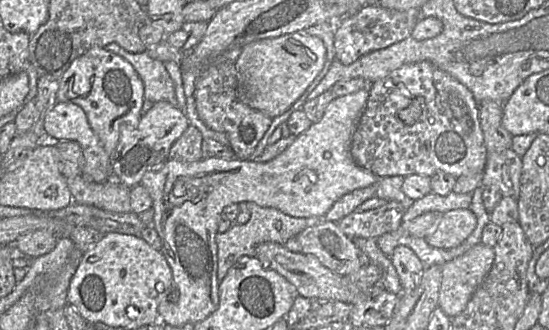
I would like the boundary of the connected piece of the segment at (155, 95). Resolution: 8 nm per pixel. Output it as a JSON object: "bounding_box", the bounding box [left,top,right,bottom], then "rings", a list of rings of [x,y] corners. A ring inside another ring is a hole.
{"bounding_box":[106,43,177,106],"rings":[[[109,43],[106,50],[128,61],[144,85],[144,98],[153,103],[167,101],[177,106],[175,88],[162,62],[151,58],[145,51],[131,53],[116,43]]]}

